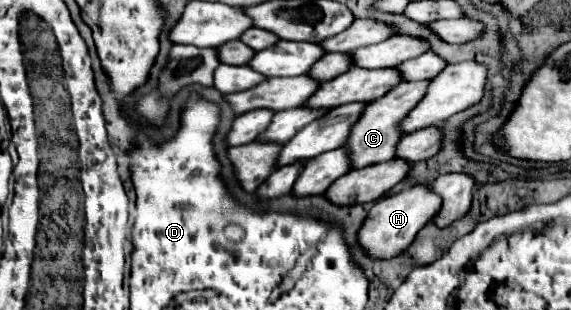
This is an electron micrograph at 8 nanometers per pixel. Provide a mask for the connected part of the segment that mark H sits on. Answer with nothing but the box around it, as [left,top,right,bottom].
[359,184,443,258]

